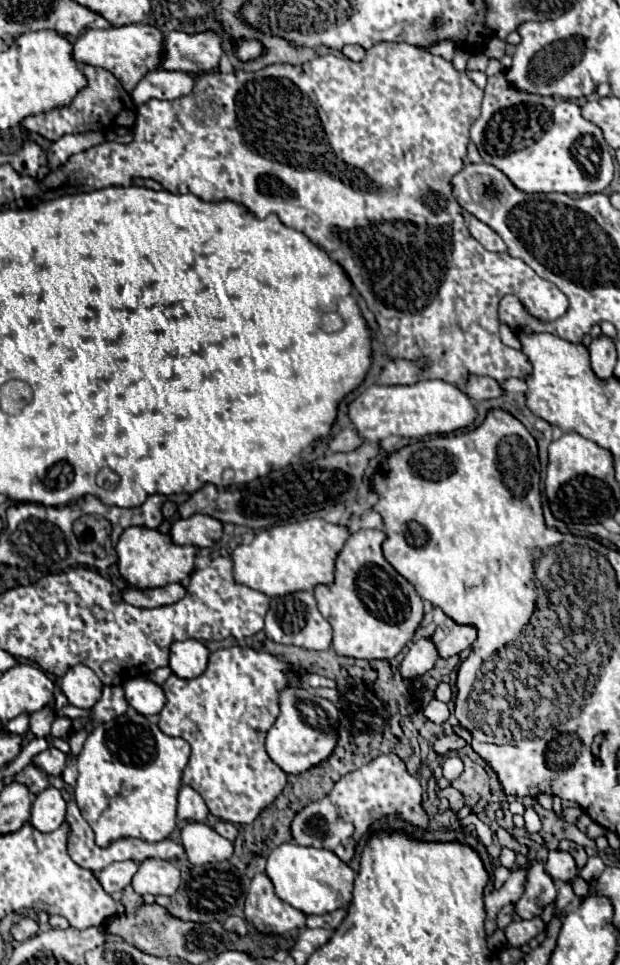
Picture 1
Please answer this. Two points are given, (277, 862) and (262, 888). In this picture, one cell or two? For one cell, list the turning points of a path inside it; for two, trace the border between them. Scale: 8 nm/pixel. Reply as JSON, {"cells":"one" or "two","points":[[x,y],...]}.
{"cells":"two","points":[[265,873],[274,885],[276,896],[282,902],[290,904],[290,906],[297,908],[300,912],[307,915]]}

